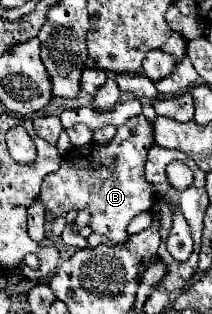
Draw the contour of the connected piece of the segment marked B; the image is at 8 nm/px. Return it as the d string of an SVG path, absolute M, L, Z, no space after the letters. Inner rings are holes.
M140 114L118 128L110 144L72 148L64 156L60 170L48 174L42 182L40 200L46 206L46 220L52 222L72 208L88 208L92 214L88 224L94 232L108 236L112 242L126 242L130 220L154 204L154 186L144 178L144 164L152 144L152 124Z

